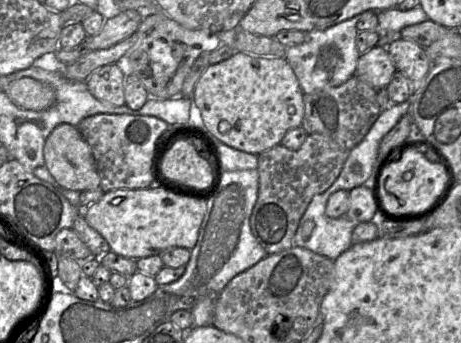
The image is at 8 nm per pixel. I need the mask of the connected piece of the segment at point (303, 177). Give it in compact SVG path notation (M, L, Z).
M311 134L296 151L279 144L258 155L259 190L250 226L268 255L294 247L294 236L312 198L336 181L350 151L328 136Z

